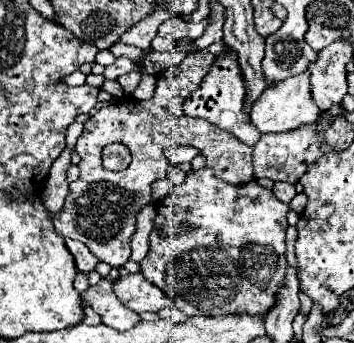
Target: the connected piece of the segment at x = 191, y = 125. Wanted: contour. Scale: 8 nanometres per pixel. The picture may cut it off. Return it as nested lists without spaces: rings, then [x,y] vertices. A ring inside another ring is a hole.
[[[197,50],[197,54],[189,54],[179,66],[171,66],[157,78],[157,88],[155,88],[155,94],[151,100],[145,100],[145,102],[139,102],[135,98],[119,100],[117,104],[103,106],[95,116],[91,116],[83,124],[85,130],[83,130],[81,138],[77,140],[77,154],[81,156],[81,162],[79,162],[81,174],[69,186],[65,204],[55,214],[55,230],[61,236],[83,242],[101,262],[107,262],[113,268],[121,268],[131,256],[129,242],[137,228],[137,214],[153,202],[151,200],[151,184],[159,178],[165,178],[165,174],[167,174],[169,162],[167,162],[167,156],[163,154],[163,150],[167,146],[179,146],[179,144],[195,146],[205,156],[205,166],[211,168],[219,180],[231,182],[233,186],[243,186],[243,184],[255,180],[255,172],[251,166],[251,148],[247,148],[245,144],[239,144],[239,140],[235,140],[227,132],[213,126],[211,122],[201,120],[201,118],[191,118],[183,112],[185,98],[199,88],[199,82],[203,82],[203,74],[207,74],[207,70],[211,70],[213,60],[215,60],[215,56],[209,50]],[[111,142],[123,142],[131,150],[133,160],[123,172],[107,172],[101,166],[101,148]]]

